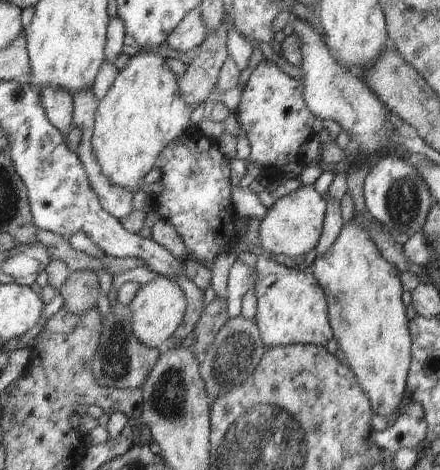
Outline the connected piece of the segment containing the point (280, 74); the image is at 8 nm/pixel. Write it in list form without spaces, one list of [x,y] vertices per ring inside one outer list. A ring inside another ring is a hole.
[[[267,58],[260,61],[246,82],[236,114],[236,119],[249,139],[249,160],[257,162],[265,175],[281,170],[288,162],[299,161],[301,144],[314,134],[312,125],[316,117],[306,106],[303,82],[290,77]]]

